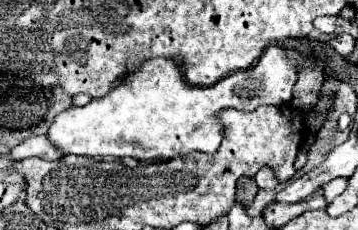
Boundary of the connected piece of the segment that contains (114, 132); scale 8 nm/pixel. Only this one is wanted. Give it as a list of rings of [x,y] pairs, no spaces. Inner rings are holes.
[[[279,46],[265,48],[255,66],[233,72],[207,88],[191,86],[175,60],[143,60],[141,68],[131,72],[123,84],[107,96],[95,98],[87,106],[59,112],[49,128],[49,138],[65,154],[79,156],[131,156],[141,162],[157,162],[189,152],[213,154],[225,132],[217,120],[221,110],[285,104],[291,100],[295,80],[295,66]]]

